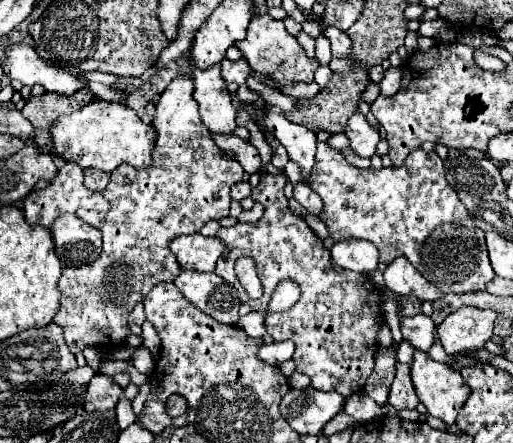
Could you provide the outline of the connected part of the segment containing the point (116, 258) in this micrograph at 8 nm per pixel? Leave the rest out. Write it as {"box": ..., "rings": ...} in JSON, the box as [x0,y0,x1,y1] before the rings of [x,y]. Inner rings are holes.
{"box":[23,76,243,352],"rings":[[[177,76],[161,94],[151,126],[157,134],[151,166],[117,166],[109,176],[107,188],[103,192],[91,192],[83,184],[83,170],[77,164],[63,164],[57,180],[53,180],[45,190],[31,192],[23,202],[23,212],[29,224],[41,224],[49,228],[57,214],[71,212],[103,234],[103,252],[99,260],[83,268],[63,268],[63,274],[59,278],[61,306],[53,322],[63,328],[65,342],[71,352],[83,350],[87,346],[123,346],[125,338],[131,334],[127,316],[133,306],[141,302],[153,286],[161,282],[173,282],[181,272],[173,252],[169,250],[169,242],[181,234],[199,232],[209,220],[227,218],[231,202],[229,188],[237,180],[243,180],[241,164],[237,160],[221,156],[221,150],[215,146],[209,130],[201,122],[197,102],[193,100],[193,80],[189,80],[187,76]]]}

